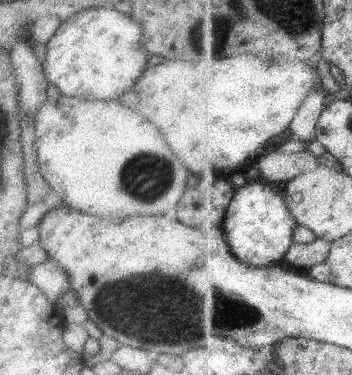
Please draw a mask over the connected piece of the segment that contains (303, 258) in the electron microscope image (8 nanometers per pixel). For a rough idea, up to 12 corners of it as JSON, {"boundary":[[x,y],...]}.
{"boundary":[[293,242],[285,262],[307,272],[327,260],[331,244]]}

